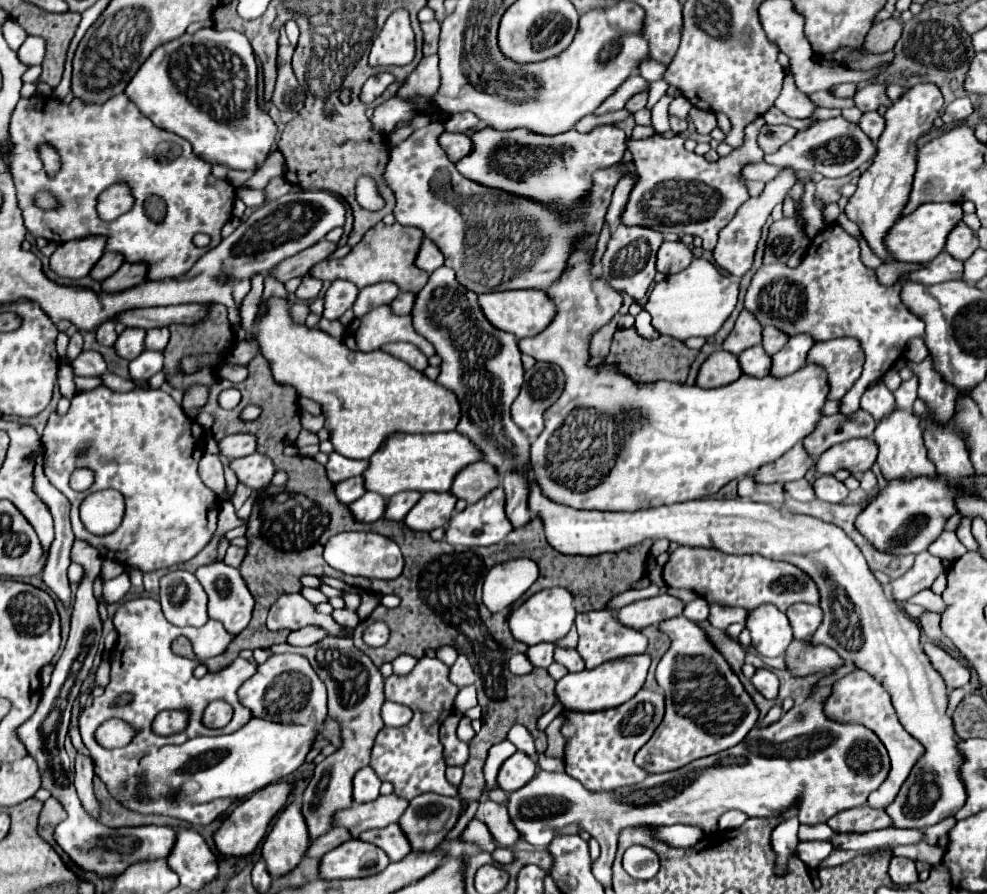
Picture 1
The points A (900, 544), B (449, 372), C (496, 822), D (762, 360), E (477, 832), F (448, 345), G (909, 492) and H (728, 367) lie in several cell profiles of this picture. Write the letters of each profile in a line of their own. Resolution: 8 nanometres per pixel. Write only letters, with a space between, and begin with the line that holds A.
A G
B F
C
D
E
H

